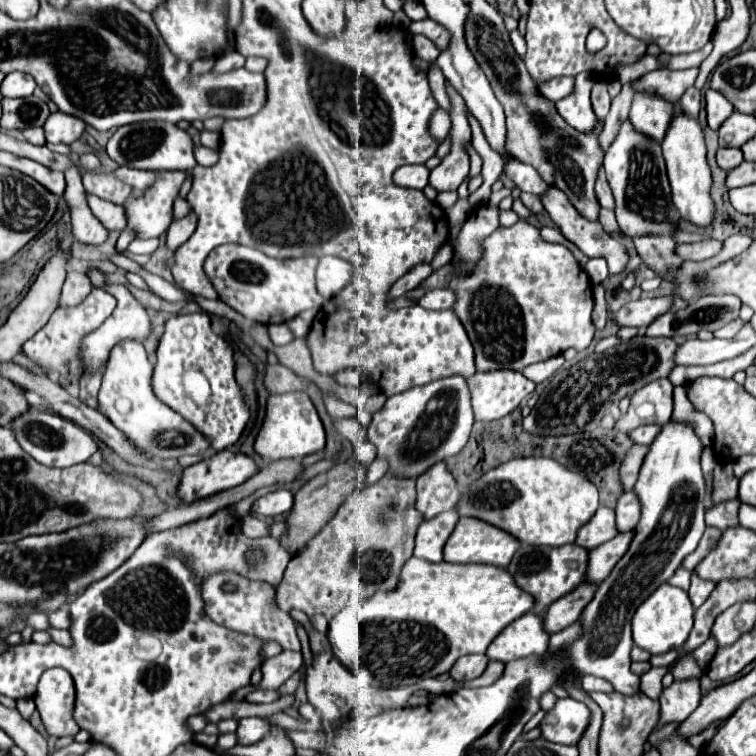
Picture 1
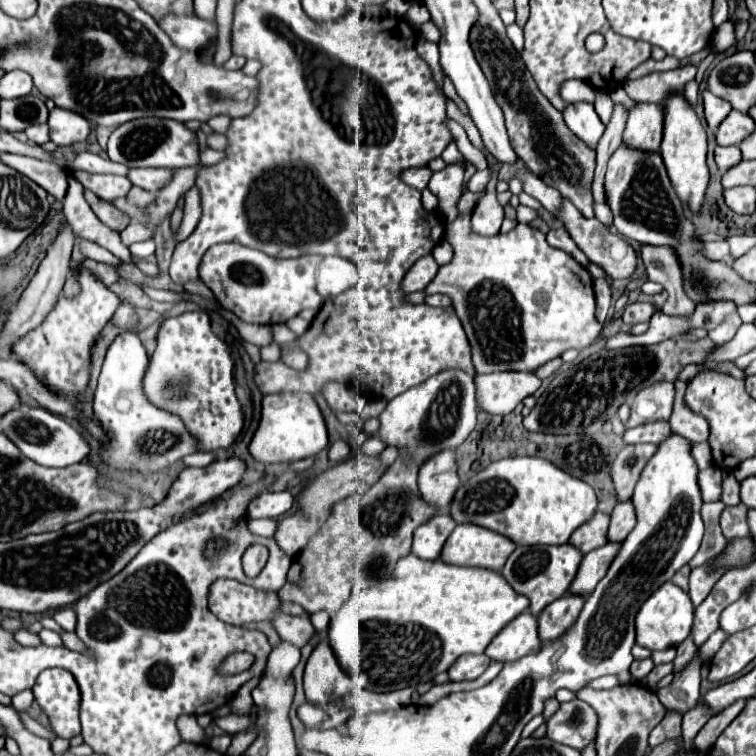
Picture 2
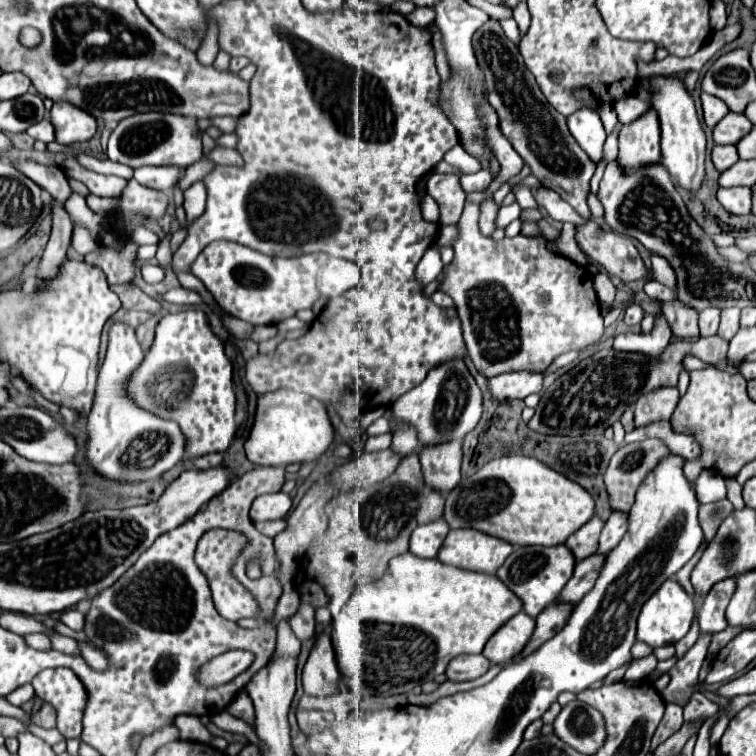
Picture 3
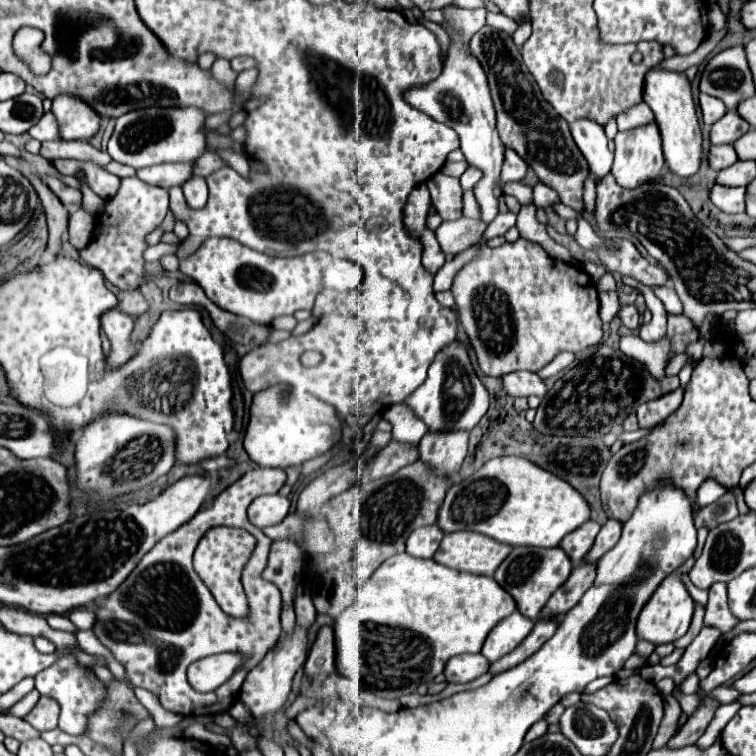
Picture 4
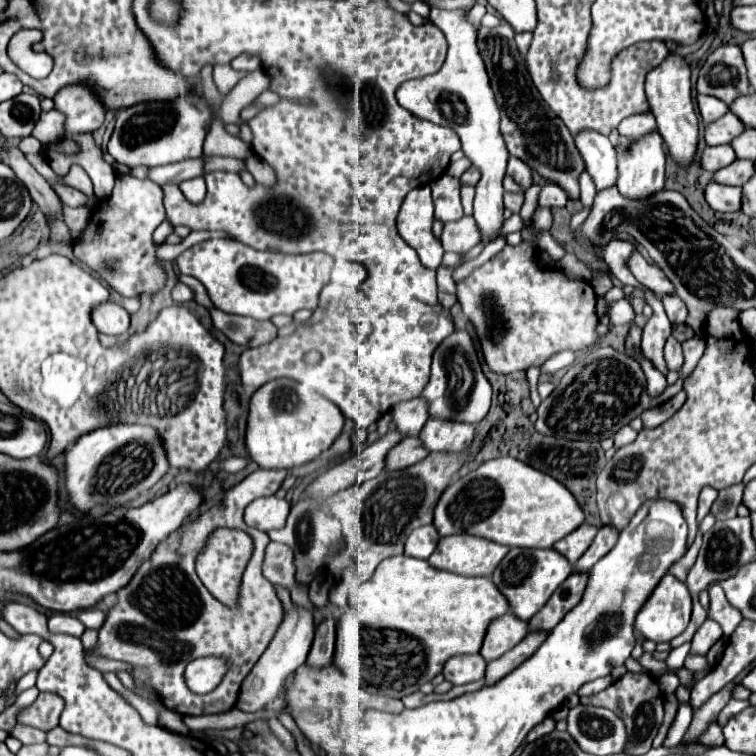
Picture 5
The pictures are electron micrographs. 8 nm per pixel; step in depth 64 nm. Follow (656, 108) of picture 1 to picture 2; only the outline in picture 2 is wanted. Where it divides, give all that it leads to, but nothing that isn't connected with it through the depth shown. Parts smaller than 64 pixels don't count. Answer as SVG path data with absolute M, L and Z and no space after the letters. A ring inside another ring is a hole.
M636 104L630 110L622 142L630 150L658 152L662 142L662 106L660 104Z

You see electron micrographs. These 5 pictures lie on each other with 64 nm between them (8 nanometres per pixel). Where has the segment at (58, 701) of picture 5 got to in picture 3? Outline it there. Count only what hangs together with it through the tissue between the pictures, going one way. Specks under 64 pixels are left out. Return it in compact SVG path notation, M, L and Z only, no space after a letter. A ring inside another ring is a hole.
M42 702L40 710L34 712L34 714L30 716L30 720L32 720L32 724L36 724L36 726L40 726L40 728L56 728L56 710L54 710L52 704Z

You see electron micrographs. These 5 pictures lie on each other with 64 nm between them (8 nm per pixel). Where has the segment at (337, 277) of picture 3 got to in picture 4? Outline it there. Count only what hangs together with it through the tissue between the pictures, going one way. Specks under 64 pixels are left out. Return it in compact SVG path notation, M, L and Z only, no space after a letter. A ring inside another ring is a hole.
M334 260L322 276L324 288L336 288L336 290L352 290L358 288L364 280L364 270L356 262L348 260Z

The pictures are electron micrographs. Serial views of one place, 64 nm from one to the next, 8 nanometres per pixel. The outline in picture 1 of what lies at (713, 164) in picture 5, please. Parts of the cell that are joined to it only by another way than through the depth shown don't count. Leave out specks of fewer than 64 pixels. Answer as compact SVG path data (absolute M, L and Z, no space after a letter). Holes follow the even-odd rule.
M718 148L718 152L716 152L716 162L726 172L736 168L736 166L740 166L742 160L744 158L742 158L742 150L740 148Z

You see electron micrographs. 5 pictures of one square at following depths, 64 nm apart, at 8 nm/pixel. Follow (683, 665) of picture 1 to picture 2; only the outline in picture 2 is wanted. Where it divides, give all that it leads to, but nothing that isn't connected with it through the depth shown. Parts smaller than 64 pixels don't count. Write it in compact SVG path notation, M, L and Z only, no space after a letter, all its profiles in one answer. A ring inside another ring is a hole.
M692 636L686 638L684 642L680 642L680 644L676 646L676 650L678 650L678 654L676 654L676 658L674 658L674 672L680 670L680 664L688 664L690 658L692 658L692 654L696 652L696 644L694 644Z

